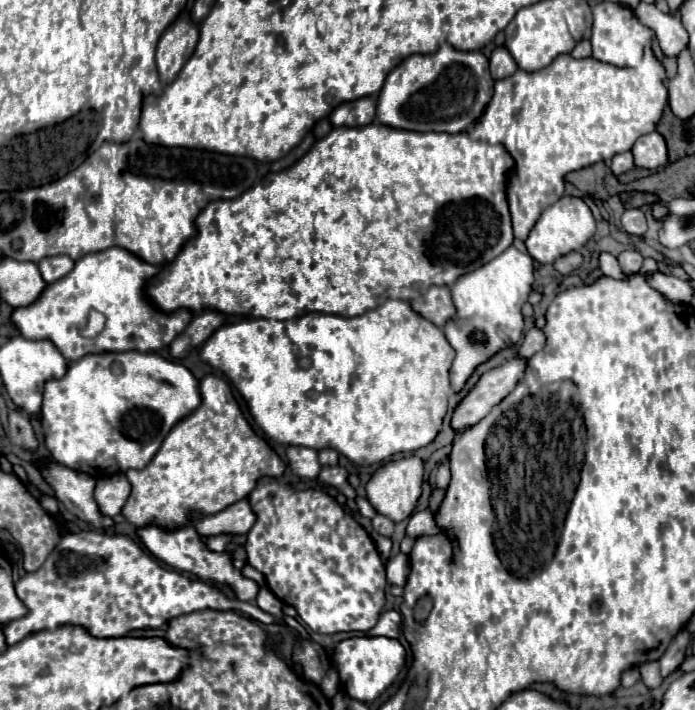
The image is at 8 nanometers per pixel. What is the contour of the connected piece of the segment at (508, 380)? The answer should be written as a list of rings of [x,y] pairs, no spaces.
[[[509,360],[499,368],[493,368],[479,376],[471,392],[457,404],[451,416],[451,428],[461,432],[483,420],[493,406],[497,406],[523,378],[525,360]]]

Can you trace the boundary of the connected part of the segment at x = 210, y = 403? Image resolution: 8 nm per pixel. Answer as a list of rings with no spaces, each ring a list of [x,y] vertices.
[[[209,374],[201,380],[199,390],[199,408],[173,426],[155,458],[143,470],[127,472],[133,490],[123,506],[123,516],[137,528],[147,524],[181,528],[185,526],[185,516],[189,512],[217,514],[233,502],[247,498],[259,476],[277,478],[285,470],[281,458],[253,432],[231,386],[223,378]]]

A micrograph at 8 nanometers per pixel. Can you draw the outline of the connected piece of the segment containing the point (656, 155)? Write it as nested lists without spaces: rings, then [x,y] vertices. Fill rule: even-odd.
[[[649,132],[649,134],[643,134],[641,138],[637,138],[631,152],[635,158],[635,166],[639,166],[639,168],[653,170],[653,168],[667,164],[667,146],[659,132]]]

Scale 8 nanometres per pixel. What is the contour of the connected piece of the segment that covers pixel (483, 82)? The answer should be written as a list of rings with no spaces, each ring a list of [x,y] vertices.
[[[443,42],[433,54],[413,54],[393,68],[377,98],[377,118],[393,128],[415,132],[465,132],[493,96],[489,62],[481,52],[463,52]]]

